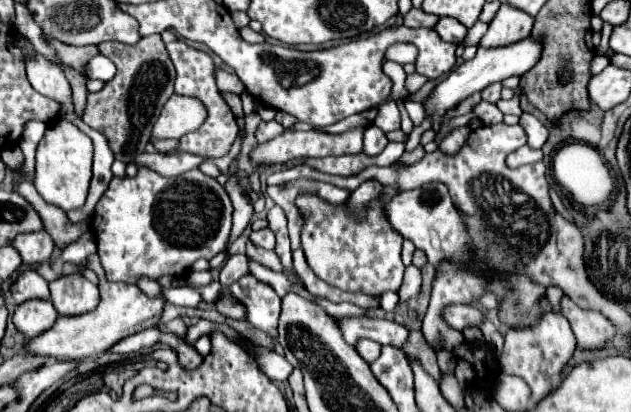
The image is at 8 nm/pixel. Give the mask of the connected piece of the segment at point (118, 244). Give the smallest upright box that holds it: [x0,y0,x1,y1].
[90,166,232,284]

